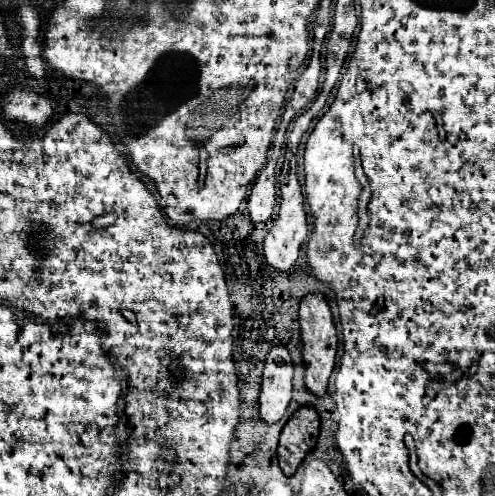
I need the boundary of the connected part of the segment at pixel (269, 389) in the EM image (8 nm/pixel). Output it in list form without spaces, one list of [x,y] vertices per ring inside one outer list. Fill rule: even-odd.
[[[278,344],[270,350],[260,388],[260,420],[266,424],[276,424],[284,416],[290,394],[292,394],[292,372],[294,364],[286,346]]]

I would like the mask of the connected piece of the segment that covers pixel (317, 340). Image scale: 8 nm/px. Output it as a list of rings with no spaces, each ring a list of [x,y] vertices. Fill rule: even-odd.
[[[310,294],[300,302],[300,338],[302,338],[302,362],[306,364],[306,388],[314,396],[324,396],[328,378],[336,364],[336,326],[332,322],[332,312],[328,300],[322,294]]]

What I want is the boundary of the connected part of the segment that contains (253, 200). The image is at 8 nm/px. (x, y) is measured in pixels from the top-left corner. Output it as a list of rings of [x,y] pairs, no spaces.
[[[277,157],[271,159],[266,168],[260,172],[260,176],[254,180],[254,186],[248,196],[248,214],[254,222],[266,222],[272,218],[274,204],[276,204],[276,166]]]

